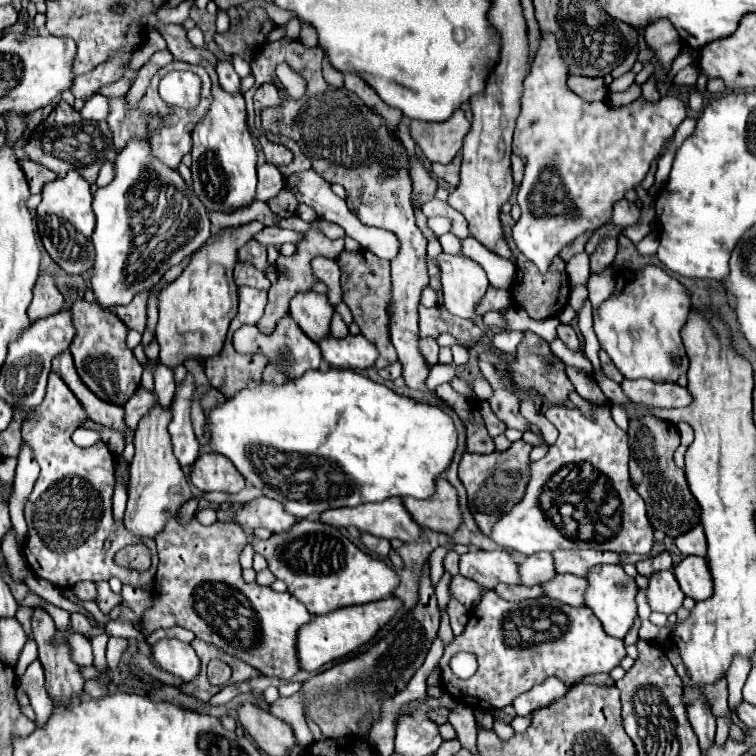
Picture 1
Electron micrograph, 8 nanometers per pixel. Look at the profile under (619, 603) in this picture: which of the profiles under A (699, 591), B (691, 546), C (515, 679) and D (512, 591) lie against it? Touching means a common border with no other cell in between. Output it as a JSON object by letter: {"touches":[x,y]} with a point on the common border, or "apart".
{"A":"apart","B":"apart","C":{"touches":[601,623]},"D":"apart"}

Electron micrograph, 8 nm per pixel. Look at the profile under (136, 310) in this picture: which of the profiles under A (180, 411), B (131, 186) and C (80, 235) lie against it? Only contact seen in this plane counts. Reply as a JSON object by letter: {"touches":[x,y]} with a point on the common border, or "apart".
{"A":"apart","B":{"touches":[131,300]},"C":"apart"}

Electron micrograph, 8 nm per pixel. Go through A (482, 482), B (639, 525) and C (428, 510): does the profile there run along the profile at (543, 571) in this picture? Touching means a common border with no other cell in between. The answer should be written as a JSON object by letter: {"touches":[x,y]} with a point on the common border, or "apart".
{"A":"apart","B":{"touches":[538,552]},"C":"apart"}

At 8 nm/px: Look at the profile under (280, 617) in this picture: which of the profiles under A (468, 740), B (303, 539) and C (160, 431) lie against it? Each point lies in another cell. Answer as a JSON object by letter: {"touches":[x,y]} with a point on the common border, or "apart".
{"A":"apart","B":{"touches":[300,602]},"C":{"touches":[165,527]}}

